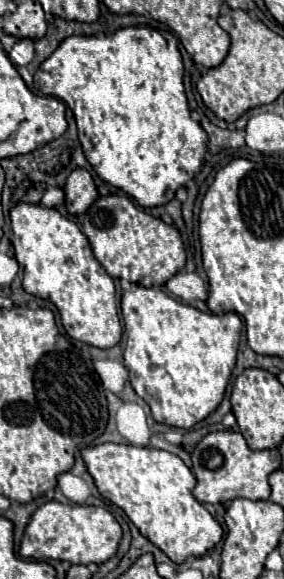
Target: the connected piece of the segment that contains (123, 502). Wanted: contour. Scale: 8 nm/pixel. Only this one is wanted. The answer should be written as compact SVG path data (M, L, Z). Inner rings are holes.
M103 443L95 447L87 447L81 451L83 461L89 473L95 479L99 493L111 503L119 505L133 525L145 535L153 545L157 545L173 563L183 563L187 557L201 557L209 549L213 549L223 539L223 529L215 521L215 517L193 497L193 487L197 485L191 469L173 453L151 447L135 447L135 445L117 445Z

